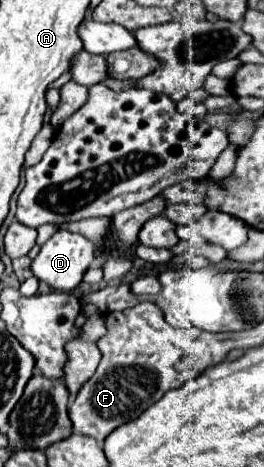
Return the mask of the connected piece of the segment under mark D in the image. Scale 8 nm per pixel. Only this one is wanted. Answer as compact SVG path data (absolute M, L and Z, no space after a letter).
M59 229L45 245L41 245L39 255L33 259L33 275L47 283L51 289L55 291L73 291L81 281L85 271L93 265L95 257L93 257L93 243L89 239L85 239L79 233L69 233Z

